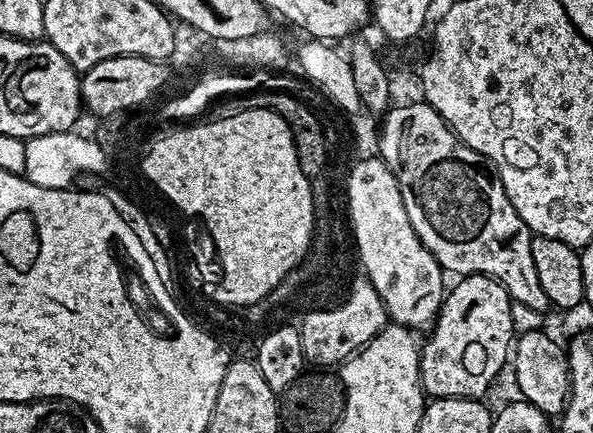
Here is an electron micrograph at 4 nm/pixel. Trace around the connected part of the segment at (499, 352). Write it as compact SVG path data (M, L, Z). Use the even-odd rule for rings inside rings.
M465 275L457 278L455 282L445 294L444 304L440 306L440 313L427 336L429 339L423 340L420 349L420 385L425 396L432 399L483 400L488 386L499 377L500 370L506 367L510 359L510 348L514 343L514 304L500 280L492 279L488 275Z

